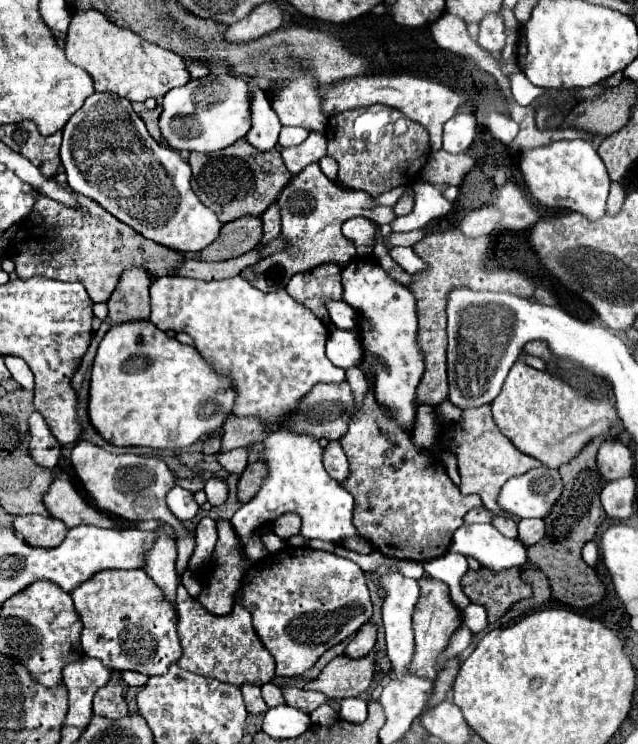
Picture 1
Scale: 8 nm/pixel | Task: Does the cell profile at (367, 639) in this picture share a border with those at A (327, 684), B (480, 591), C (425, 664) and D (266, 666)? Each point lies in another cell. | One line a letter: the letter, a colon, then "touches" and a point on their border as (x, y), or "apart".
A: touches (354, 659)
B: apart
C: apart
D: apart

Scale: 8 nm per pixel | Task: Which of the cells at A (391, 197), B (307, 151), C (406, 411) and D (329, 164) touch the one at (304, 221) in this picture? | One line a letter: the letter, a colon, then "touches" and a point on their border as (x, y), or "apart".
A: touches (380, 204)
B: touches (304, 167)
C: touches (350, 262)
D: touches (324, 173)

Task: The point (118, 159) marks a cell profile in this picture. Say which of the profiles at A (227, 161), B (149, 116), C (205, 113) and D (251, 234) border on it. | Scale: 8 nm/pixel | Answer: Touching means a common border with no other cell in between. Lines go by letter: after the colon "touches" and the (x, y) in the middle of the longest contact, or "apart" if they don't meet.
A: touches (198, 196)
B: touches (145, 125)
C: touches (170, 147)
D: touches (213, 241)

